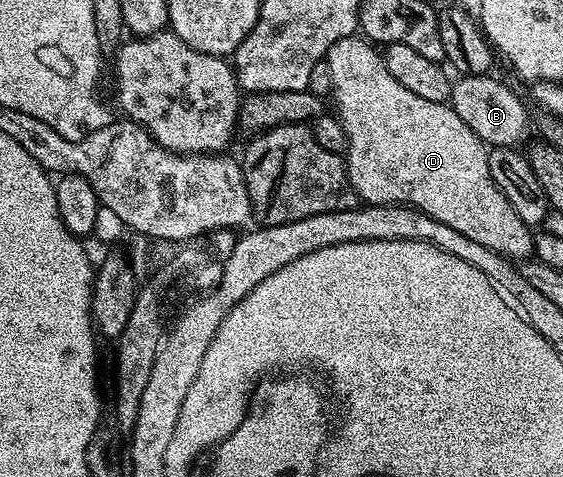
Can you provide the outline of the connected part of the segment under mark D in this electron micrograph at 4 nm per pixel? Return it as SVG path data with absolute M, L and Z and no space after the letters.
M353 34L334 42L326 57L330 75L334 77L331 95L331 99L336 100L334 112L348 139L348 181L357 197L368 206L407 204L438 222L446 222L450 230L466 234L466 238L486 246L486 250L494 250L507 260L527 261L533 255L533 229L522 222L522 218L518 218L518 210L514 210L510 198L506 198L494 178L490 178L490 162L485 143L447 103L429 102L427 98L418 98L418 94L406 90L406 86L402 86L402 82L398 82L398 78L386 70L383 55L375 50L367 39Z

